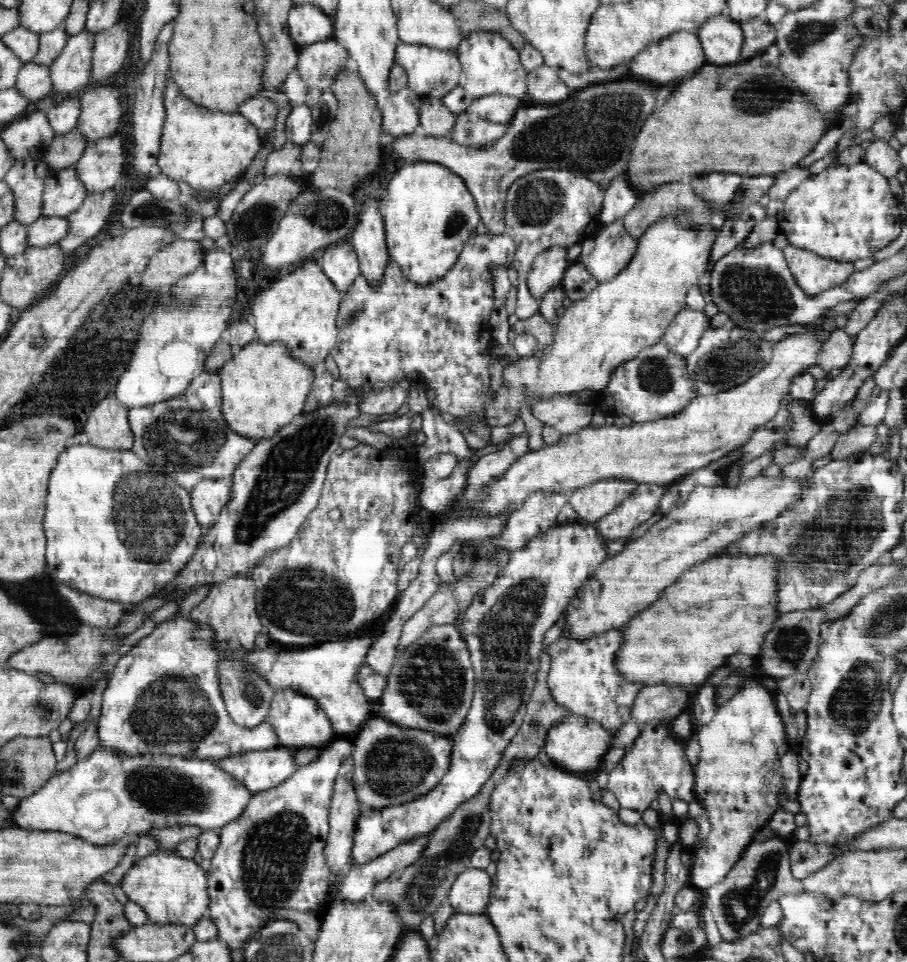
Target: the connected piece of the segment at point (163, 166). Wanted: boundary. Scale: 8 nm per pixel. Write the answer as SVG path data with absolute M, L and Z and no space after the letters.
M176 84L162 88L164 120L156 164L161 173L178 184L188 184L192 190L220 185L237 173L244 173L261 148L260 131L240 113L220 112L188 100Z

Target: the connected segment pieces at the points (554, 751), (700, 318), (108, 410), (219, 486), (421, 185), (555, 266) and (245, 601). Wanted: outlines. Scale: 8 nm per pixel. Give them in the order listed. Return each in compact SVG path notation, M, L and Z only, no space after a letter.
M570 712L563 720L554 724L545 736L544 750L549 758L560 767L583 773L600 767L607 751L611 748L610 732L597 721Z
M685 309L668 325L661 340L674 354L686 357L699 346L699 340L708 330L709 319L703 312Z
M116 396L100 400L81 428L89 437L89 444L105 449L131 450L135 438L129 427L128 411Z
M207 480L191 492L192 506L201 527L211 529L229 507L234 489L229 480Z
M434 160L406 164L392 176L384 186L382 213L389 256L420 284L436 280L452 268L481 219L468 182L448 165Z
M552 248L534 259L532 268L528 271L526 284L538 304L542 304L555 288L561 286L560 280L569 264L571 262L567 260L566 251L558 248Z
M238 573L228 576L226 580L216 582L209 595L191 610L191 616L199 617L199 620L210 620L219 632L219 640L223 644L231 644L232 649L237 645L254 644L255 635L264 631L263 623L257 611L258 584L250 573Z

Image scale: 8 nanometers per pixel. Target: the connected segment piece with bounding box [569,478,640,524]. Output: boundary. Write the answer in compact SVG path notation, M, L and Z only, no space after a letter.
M609 478L594 484L574 489L569 504L574 507L574 510L579 514L583 522L592 524L601 516L606 516L616 510L616 507L623 503L631 494L638 489L640 482L636 480L628 480L622 478Z

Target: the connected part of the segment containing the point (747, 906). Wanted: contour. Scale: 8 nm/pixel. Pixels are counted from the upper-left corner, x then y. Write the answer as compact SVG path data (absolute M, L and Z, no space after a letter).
M772 833L764 843L750 843L727 877L704 893L722 941L730 943L756 933L770 904L785 893L802 894L804 887L792 872L789 850L783 839Z

